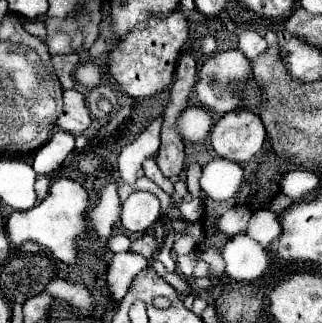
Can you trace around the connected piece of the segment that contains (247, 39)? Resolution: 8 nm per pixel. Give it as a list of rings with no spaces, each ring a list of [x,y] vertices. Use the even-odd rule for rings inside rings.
[[[246,29],[246,31],[240,33],[238,49],[244,53],[244,57],[246,57],[248,61],[254,61],[254,59],[258,59],[260,55],[266,53],[268,45],[266,45],[266,41],[264,41],[264,37],[262,37],[260,33]]]

